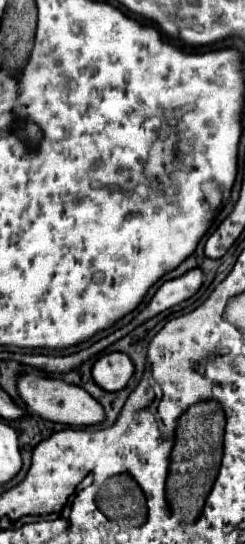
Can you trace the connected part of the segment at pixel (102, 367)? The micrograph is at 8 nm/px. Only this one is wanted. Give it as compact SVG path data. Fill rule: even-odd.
M122 352L104 354L92 368L92 376L100 388L106 392L122 390L134 374L132 360Z

